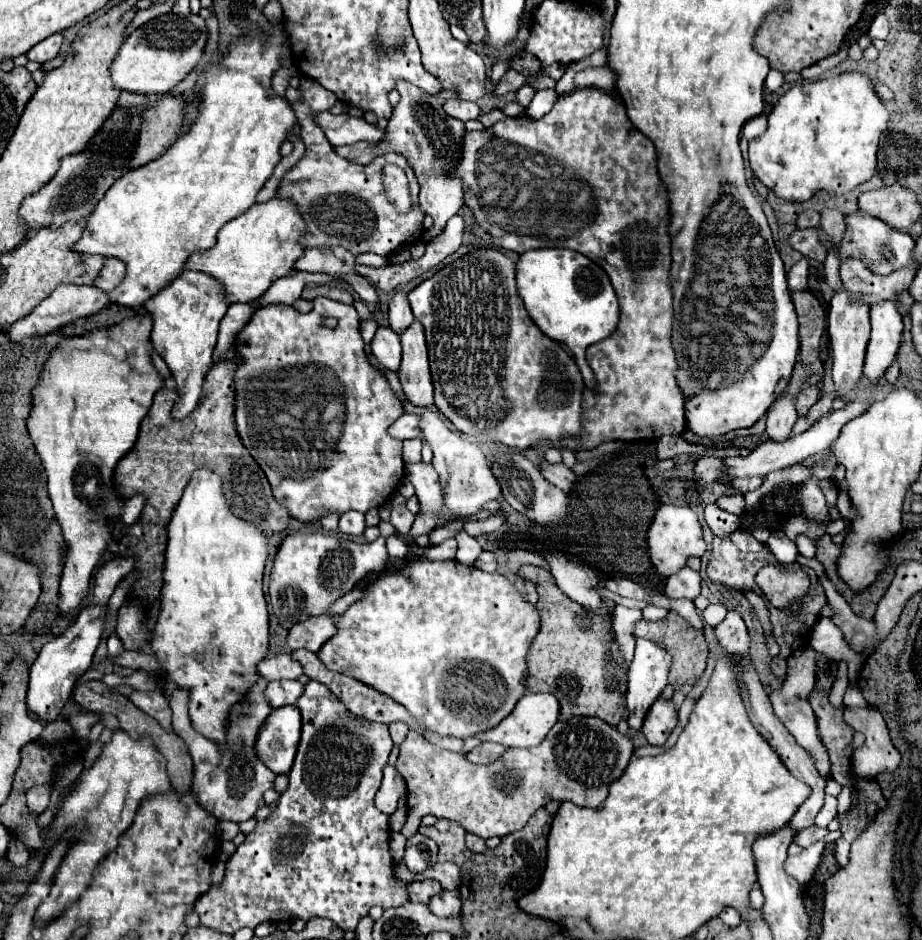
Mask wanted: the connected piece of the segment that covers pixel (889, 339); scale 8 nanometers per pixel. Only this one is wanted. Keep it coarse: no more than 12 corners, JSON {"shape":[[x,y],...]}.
{"shape":[[894,301],[870,307],[864,375],[878,385],[902,343]]}

